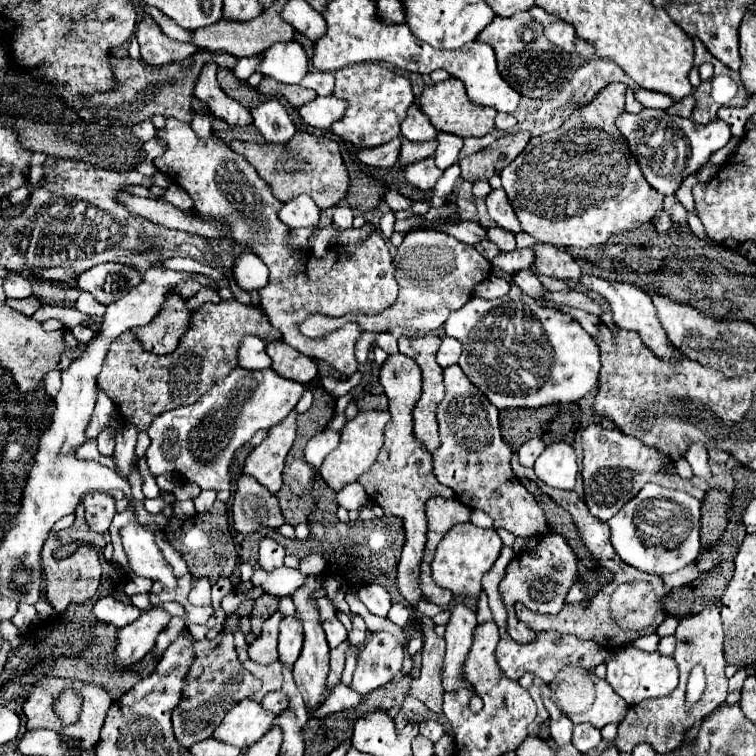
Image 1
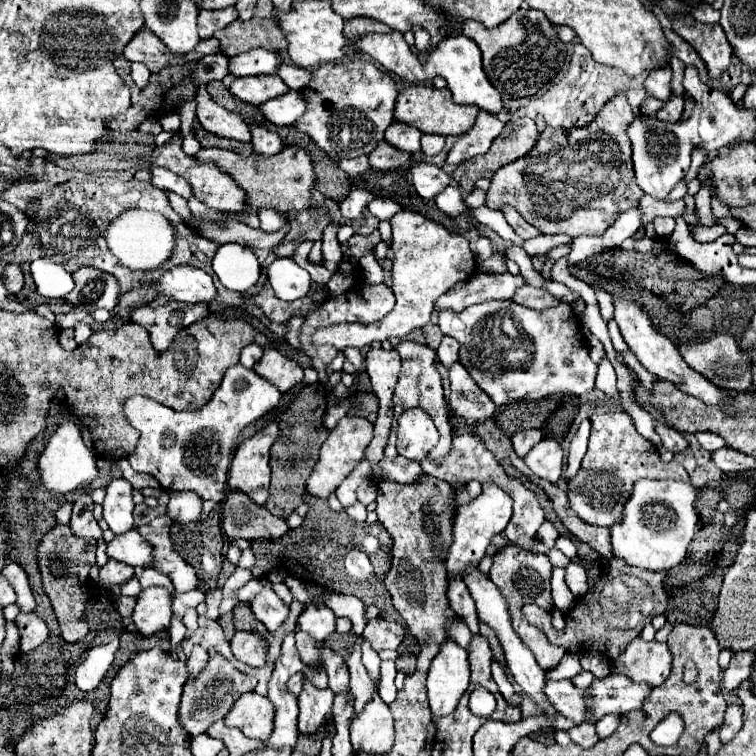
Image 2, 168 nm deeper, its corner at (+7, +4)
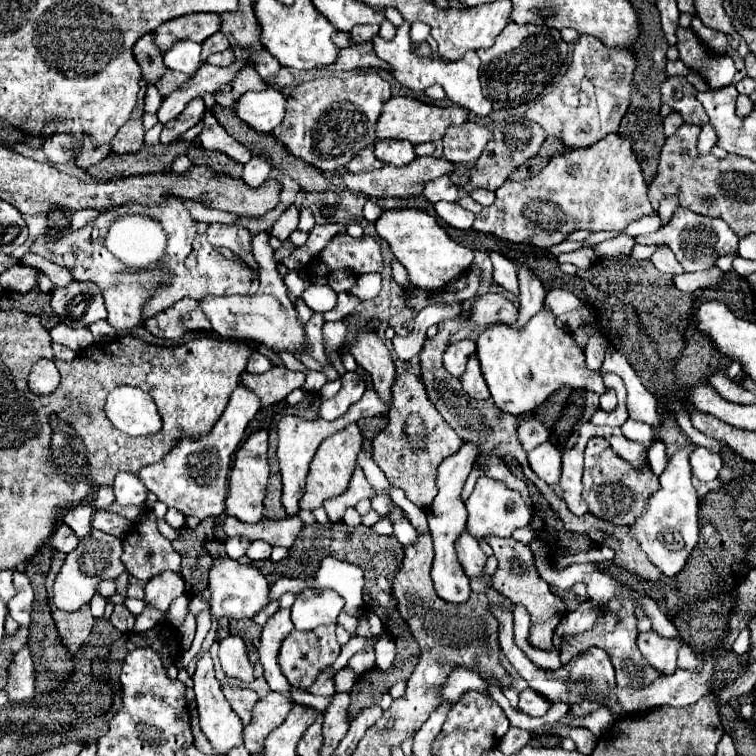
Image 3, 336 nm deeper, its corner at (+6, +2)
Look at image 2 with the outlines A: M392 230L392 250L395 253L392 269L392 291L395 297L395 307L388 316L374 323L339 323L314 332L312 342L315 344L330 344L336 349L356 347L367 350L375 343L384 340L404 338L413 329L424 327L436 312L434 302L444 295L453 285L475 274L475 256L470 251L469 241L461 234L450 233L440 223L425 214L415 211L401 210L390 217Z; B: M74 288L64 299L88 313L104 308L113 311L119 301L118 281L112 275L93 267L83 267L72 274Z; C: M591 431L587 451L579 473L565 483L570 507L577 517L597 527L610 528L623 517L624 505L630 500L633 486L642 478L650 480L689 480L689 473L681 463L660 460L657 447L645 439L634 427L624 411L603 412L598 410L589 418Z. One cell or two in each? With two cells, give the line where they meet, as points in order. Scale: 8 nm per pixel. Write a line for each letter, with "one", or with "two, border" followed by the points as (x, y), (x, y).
A: one
B: one
C: one

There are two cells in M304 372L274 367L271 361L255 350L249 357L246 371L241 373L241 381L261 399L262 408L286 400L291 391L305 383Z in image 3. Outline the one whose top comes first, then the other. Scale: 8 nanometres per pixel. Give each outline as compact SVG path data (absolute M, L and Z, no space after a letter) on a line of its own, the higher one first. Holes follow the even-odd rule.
M255 350L249 357L246 370L248 373L260 374L266 373L266 371L269 371L272 367L274 366L271 364L271 361L269 361L265 355Z
M272 367L266 373L241 373L241 381L261 399L262 408L286 400L291 391L305 383L304 372L289 370L287 367Z

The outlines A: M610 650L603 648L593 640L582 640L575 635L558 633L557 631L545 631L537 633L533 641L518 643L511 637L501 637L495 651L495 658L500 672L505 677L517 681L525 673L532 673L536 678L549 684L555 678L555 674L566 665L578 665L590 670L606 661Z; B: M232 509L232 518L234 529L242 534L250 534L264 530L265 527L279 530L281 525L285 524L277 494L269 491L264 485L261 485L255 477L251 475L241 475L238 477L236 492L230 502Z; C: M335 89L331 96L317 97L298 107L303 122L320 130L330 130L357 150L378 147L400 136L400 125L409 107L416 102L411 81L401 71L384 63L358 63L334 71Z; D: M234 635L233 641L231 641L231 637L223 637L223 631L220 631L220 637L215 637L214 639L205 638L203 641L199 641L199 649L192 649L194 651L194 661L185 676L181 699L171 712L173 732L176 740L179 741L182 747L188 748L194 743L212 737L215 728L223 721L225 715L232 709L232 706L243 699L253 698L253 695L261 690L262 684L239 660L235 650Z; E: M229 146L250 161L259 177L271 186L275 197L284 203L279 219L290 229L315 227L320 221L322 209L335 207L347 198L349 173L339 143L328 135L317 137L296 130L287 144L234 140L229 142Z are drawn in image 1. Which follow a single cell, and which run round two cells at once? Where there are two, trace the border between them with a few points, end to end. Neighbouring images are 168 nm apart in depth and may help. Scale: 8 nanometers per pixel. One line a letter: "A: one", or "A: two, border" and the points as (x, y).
A: one
B: one
C: two, border (331, 94), (343, 98), (347, 103), (347, 107), (341, 118), (329, 127), (330, 129)
D: one
E: two, border (284, 203), (298, 194), (305, 193), (321, 210)

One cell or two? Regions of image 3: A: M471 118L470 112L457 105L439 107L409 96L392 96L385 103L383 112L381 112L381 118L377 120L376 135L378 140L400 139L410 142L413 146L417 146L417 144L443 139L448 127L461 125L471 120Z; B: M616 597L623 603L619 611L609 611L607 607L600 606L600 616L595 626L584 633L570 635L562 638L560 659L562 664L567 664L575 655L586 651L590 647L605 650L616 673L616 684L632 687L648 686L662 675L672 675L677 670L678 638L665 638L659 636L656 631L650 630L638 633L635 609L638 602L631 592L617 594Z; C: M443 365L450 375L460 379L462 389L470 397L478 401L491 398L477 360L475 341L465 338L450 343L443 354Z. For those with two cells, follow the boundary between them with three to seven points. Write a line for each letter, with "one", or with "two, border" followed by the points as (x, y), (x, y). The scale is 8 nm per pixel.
A: one
B: two, border (638, 633), (635, 644), (640, 654), (660, 673)
C: two, border (475, 354), (468, 360), (459, 377)

